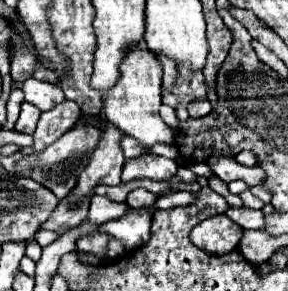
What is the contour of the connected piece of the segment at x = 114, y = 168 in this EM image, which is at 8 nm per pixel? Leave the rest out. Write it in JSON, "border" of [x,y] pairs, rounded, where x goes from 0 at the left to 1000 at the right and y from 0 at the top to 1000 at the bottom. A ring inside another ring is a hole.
{"border":[[[372,430],[358,478],[344,505],[330,512],[330,533],[316,540],[316,560],[302,581],[281,595],[267,643],[233,670],[247,684],[247,711],[267,711],[267,698],[288,677],[309,677],[323,643],[358,629],[358,636],[413,636],[420,629],[420,574],[434,560],[427,512],[420,512],[420,478],[434,464],[406,450],[399,430]]]}

